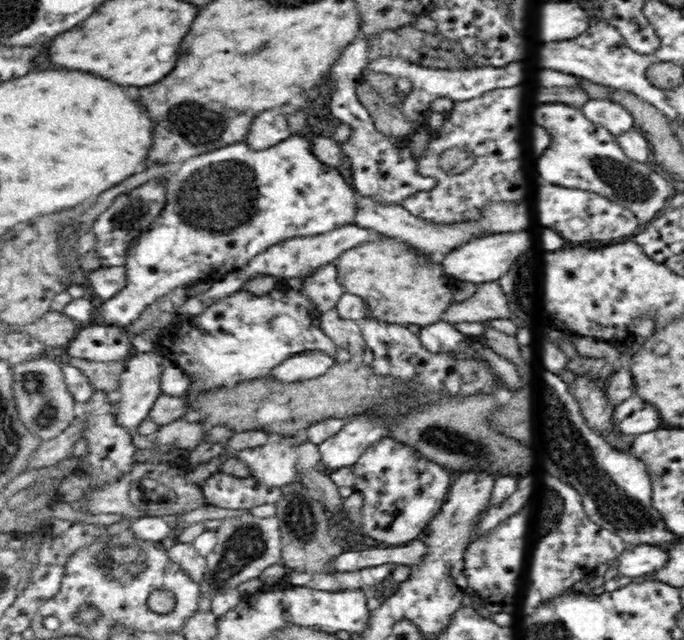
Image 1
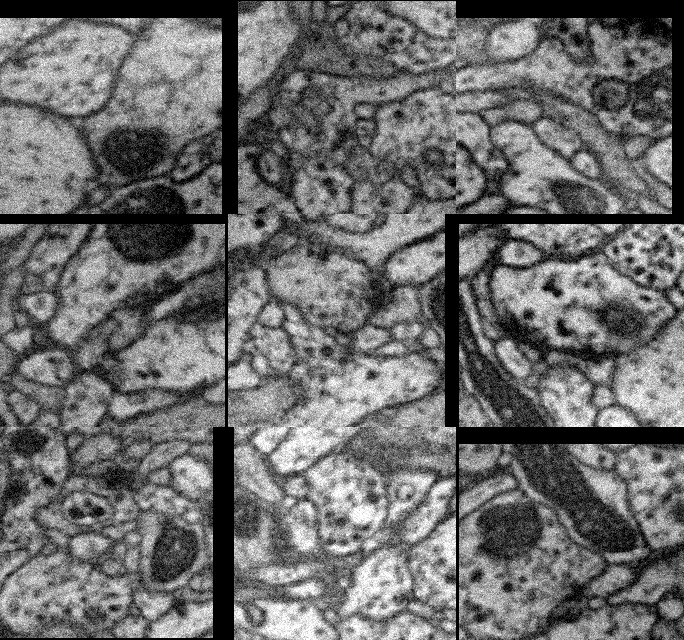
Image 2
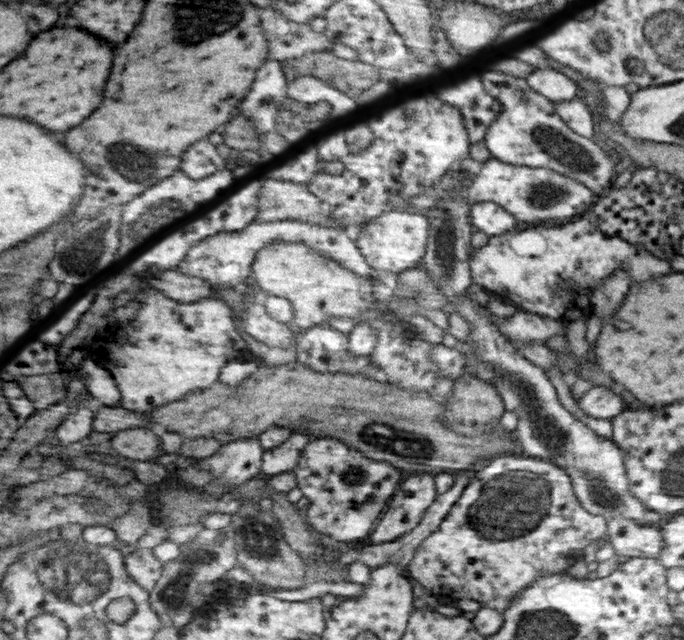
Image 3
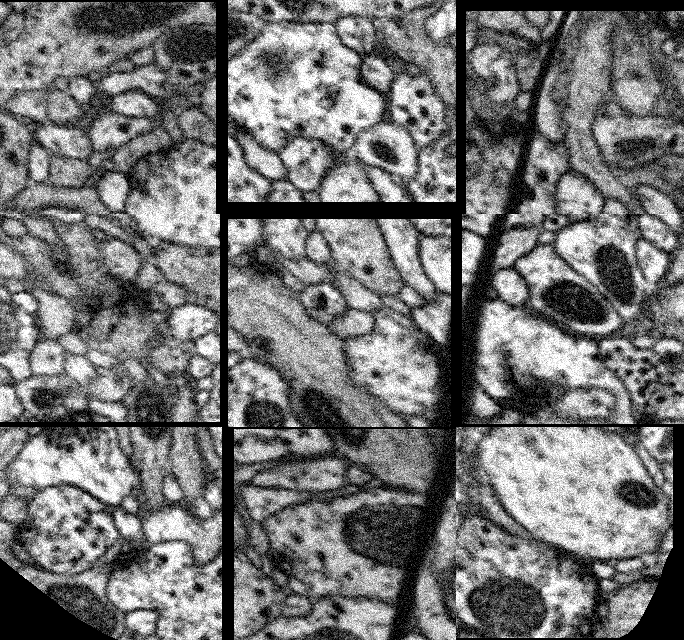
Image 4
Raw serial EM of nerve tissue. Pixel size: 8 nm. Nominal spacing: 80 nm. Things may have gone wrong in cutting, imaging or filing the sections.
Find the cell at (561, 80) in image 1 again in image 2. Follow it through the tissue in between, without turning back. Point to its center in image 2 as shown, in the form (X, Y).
(478, 101)

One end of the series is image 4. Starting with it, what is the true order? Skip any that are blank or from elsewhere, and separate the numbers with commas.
4, 3, 1, 2

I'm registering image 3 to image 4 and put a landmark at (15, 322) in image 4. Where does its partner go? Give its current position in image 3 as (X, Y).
(102, 554)

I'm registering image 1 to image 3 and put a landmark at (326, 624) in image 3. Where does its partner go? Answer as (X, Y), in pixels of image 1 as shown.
(368, 620)

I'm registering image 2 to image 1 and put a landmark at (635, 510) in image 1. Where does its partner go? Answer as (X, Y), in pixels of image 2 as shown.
(614, 527)

